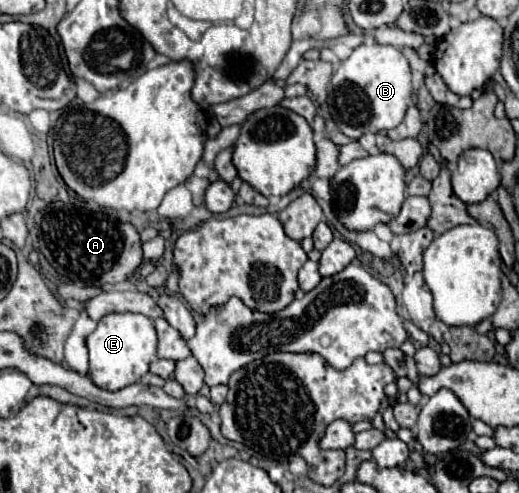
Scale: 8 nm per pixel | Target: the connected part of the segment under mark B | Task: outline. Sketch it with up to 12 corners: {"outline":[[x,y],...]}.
{"outline":[[366,41],[340,63],[330,115],[350,139],[394,129],[412,99],[406,57]]}

